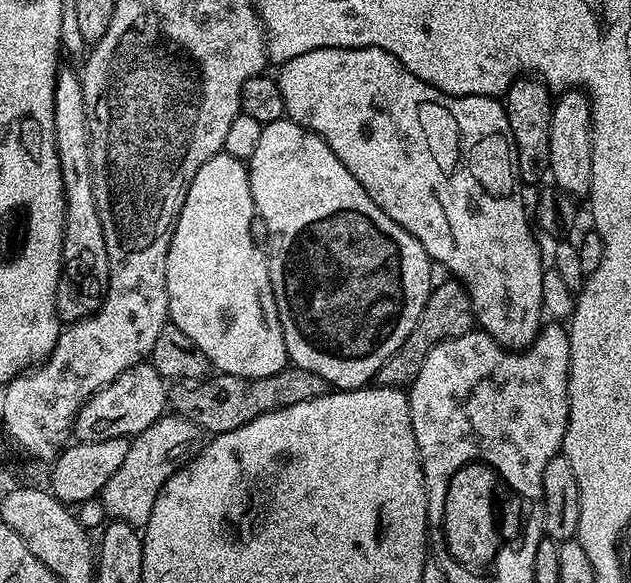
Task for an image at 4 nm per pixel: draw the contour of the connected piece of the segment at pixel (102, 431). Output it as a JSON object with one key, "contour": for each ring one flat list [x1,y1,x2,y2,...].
{"contour":[[144,362,136,366,136,368,130,368,125,374,121,374,115,379,112,384,95,393,83,405,79,415,75,417,74,431,76,433,80,432,83,438,94,438,95,440,118,440,123,437,134,438,147,427,153,426,165,415,165,409,169,404,169,391,167,392,166,387,168,388,168,385,165,383,163,376,157,374,157,370,151,363]]}

